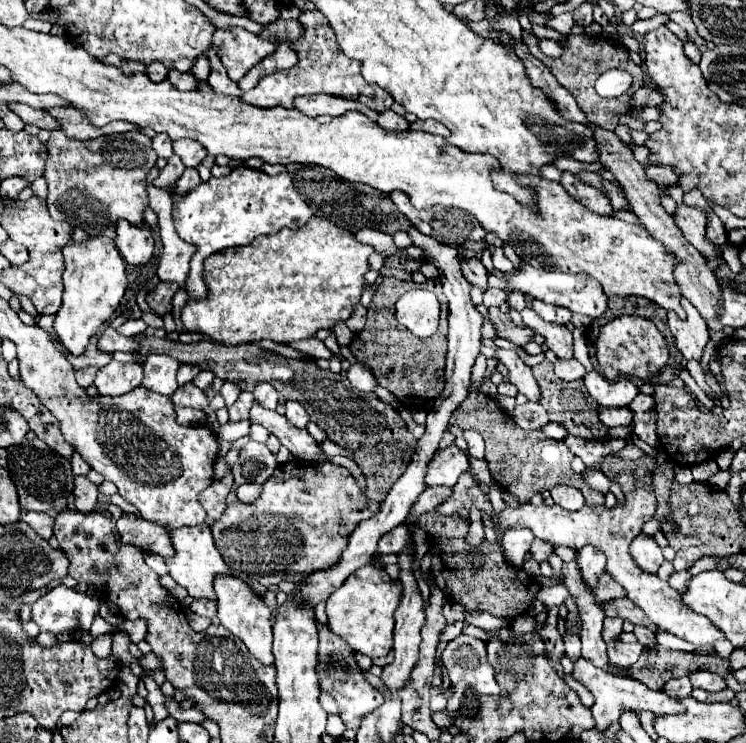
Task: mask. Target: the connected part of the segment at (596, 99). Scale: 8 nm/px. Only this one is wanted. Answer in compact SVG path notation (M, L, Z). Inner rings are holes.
M524 33L524 35L526 35L526 45L528 45L530 53L552 71L552 75L558 79L558 83L564 89L568 89L572 93L572 97L578 101L582 111L586 111L586 117L592 123L596 123L608 131L614 131L614 127L618 125L618 115L626 115L632 109L632 95L640 87L644 87L644 71L630 59L630 53L622 45L612 43L608 37L600 39L600 37L588 37L588 35L568 35L568 45L566 45L564 53L560 57L548 57L538 49L538 39L534 35L528 35L528 33ZM608 69L626 69L634 77L634 85L630 87L630 91L626 95L622 95L618 99L602 99L596 93L594 83Z

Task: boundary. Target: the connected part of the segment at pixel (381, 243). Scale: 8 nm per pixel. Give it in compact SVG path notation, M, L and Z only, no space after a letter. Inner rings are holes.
M360 229L354 233L358 241L362 243L368 243L372 245L376 251L384 251L388 255L396 253L398 247L394 245L394 239L388 235L388 233L382 233L382 231L374 231L374 229Z

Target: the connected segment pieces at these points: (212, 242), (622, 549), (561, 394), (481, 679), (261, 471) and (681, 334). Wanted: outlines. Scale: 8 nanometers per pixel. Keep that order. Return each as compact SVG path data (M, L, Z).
M242 165L232 169L232 173L222 179L212 177L210 181L200 183L194 191L186 193L178 203L174 203L172 215L180 239L196 247L184 287L188 299L204 299L208 295L208 287L202 277L202 264L206 257L228 247L250 245L258 235L272 235L282 227L302 227L312 217L312 211L294 189L288 173L270 177L260 169Z
M632 491L626 493L626 503L624 507L590 507L584 505L580 511L566 511L560 505L534 506L532 503L522 503L520 507L504 507L500 513L482 513L482 525L484 527L502 527L502 529L512 529L512 527L528 527L536 539L548 541L552 545L566 545L574 551L580 551L584 545L594 545L598 547L608 563L606 571L612 575L616 583L620 583L628 591L628 599L634 601L642 611L648 615L650 621L654 621L662 631L668 631L672 635L678 635L690 643L714 643L716 639L722 639L722 633L704 617L682 601L680 593L672 589L666 581L660 581L658 575L646 575L640 567L634 567L634 561L630 559L628 545L632 539L642 531L642 525L652 519L656 511L656 497L652 491Z
M544 361L544 363L538 363L532 367L534 369L534 377L542 389L542 405L544 409L548 411L548 417L550 421L556 421L556 423L562 423L572 435L580 435L580 437L590 437L594 441L600 441L596 439L594 435L598 433L598 429L606 429L600 419L598 419L598 405L594 403L594 399L590 399L582 379L578 381L572 381L572 383L564 383L560 379L556 379L554 375L554 365L550 361Z
M458 635L454 641L448 643L448 647L442 653L442 661L444 661L444 669L450 675L450 681L454 687L454 694L448 701L448 709L456 709L461 702L461 698L466 687L474 687L478 693L482 695L500 695L506 697L508 693L504 689L500 689L498 681L496 681L496 671L494 667L488 663L486 657L486 643L476 639L476 637L468 637L468 635Z
M250 441L240 449L240 457L238 463L232 467L232 473L236 477L236 485L244 483L264 485L272 477L276 467L278 463L274 459L274 453L266 445Z
M682 299L682 307L686 311L686 319L680 319L678 315L674 315L670 311L668 313L668 327L676 339L676 347L680 349L682 357L686 361L690 361L690 359L700 361L704 347L710 341L706 321L700 317L696 307L688 299Z

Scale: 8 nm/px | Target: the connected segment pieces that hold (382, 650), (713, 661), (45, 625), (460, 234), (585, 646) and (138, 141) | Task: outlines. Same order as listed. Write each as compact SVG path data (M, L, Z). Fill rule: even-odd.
M364 565L362 569L354 571L338 587L326 603L326 615L330 629L346 639L350 647L354 647L356 653L368 655L368 657L384 657L392 649L392 633L394 633L394 611L402 599L402 583L388 577L384 569ZM386 575L386 579L384 579Z
M644 649L640 659L634 663L632 669L626 671L628 677L638 679L646 683L650 689L662 689L666 681L674 677L684 677L696 671L698 667L708 669L718 675L726 675L730 671L728 659L722 659L720 655L692 655L692 653L680 653L680 651L664 651L664 649Z
M58 585L32 605L32 613L34 623L38 623L42 631L88 631L94 615L98 613L98 607L100 603L96 599L76 589Z
M396 191L390 193L390 199L398 207L398 211L404 213L420 233L430 235L446 245L480 241L486 235L484 227L470 213L462 209L450 209L438 205L438 207L418 211L416 207L412 207L406 193L396 193Z
M574 561L566 563L562 573L566 575L566 587L572 593L572 597L576 599L576 605L580 609L580 619L582 619L582 657L588 659L594 667L612 673L612 675L622 675L622 671L618 667L614 667L608 661L608 653L606 653L606 643L602 639L602 621L604 621L604 611L594 603L594 595L590 595L590 591L586 591L586 583L582 583L582 579L578 579L578 567L574 567Z
M54 131L46 143L46 183L48 211L52 219L66 221L72 227L84 229L90 237L108 237L114 241L116 223L126 219L132 225L146 225L144 211L148 207L148 173L158 155L152 149L152 139L142 133L110 135L110 143L90 147L92 141L66 139L62 131Z

